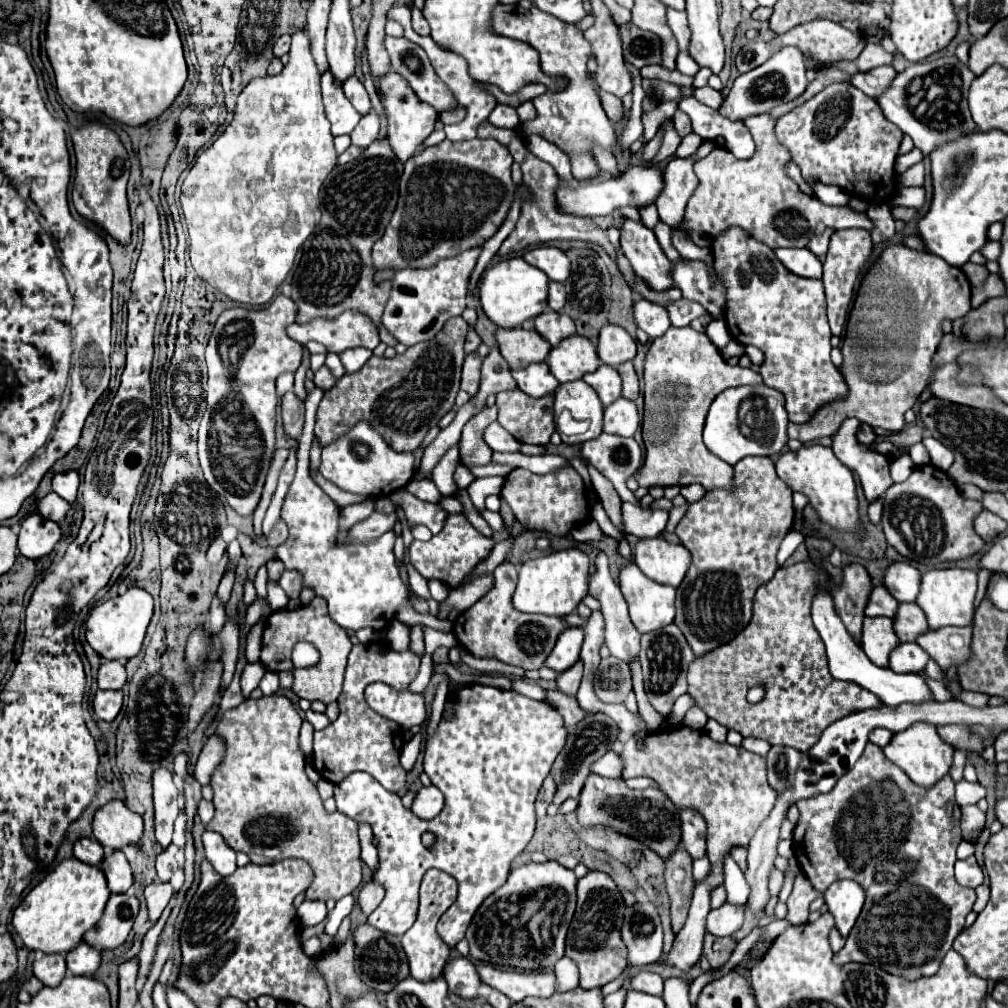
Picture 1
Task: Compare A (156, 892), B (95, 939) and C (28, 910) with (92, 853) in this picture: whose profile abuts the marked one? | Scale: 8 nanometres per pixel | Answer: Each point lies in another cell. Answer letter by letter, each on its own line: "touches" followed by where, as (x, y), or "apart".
A: apart
B: apart
C: touches (87, 863)

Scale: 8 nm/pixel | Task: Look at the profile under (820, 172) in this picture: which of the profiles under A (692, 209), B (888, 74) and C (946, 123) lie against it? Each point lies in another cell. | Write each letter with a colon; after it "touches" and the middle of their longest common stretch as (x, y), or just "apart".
A: touches (780, 143)
B: touches (862, 91)
C: touches (887, 119)

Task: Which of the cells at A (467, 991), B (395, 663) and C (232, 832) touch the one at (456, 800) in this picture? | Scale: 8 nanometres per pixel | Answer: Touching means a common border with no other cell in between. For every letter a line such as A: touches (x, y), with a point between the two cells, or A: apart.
A: touches (445, 967)
B: touches (373, 778)
C: touches (348, 816)

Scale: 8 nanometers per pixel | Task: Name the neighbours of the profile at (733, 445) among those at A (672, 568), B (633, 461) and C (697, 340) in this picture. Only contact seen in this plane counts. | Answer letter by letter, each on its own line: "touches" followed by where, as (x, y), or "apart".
A: apart
B: apart
C: touches (706, 418)

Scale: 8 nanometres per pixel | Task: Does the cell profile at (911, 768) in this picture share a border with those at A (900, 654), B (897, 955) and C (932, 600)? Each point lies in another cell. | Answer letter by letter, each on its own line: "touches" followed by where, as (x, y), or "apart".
A: apart
B: touches (923, 787)
C: apart

